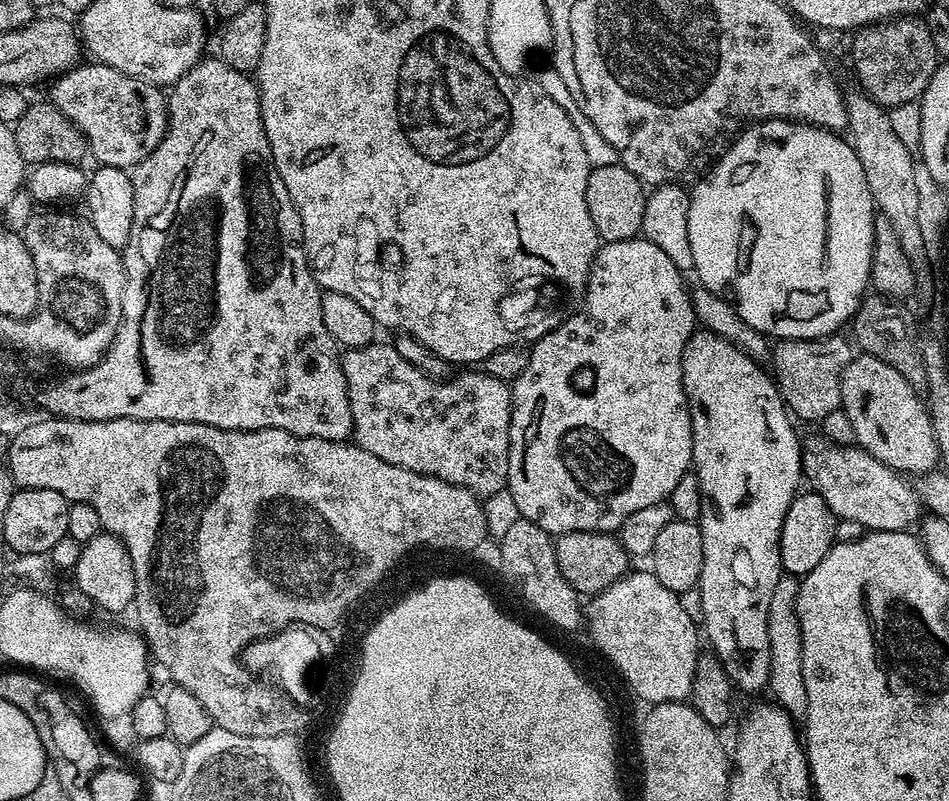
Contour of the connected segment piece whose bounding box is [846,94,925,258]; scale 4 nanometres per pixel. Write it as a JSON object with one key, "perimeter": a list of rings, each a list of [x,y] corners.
{"perimeter":[[[849,95],[847,139],[866,170],[866,182],[870,186],[873,205],[879,215],[885,216],[902,242],[902,250],[909,258],[925,251],[922,233],[918,228],[918,189],[915,185],[915,170],[918,167],[913,149],[906,146],[893,131],[893,123],[888,117],[889,109],[876,104],[868,96]]]}

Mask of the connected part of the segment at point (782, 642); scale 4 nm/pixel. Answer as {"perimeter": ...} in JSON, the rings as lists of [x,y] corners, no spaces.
{"perimeter":[[[787,574],[781,575],[778,586],[774,586],[774,598],[770,598],[768,629],[770,630],[770,678],[768,688],[771,699],[800,722],[808,715],[808,695],[806,678],[802,678],[802,630],[796,613],[796,595],[800,580]]]}

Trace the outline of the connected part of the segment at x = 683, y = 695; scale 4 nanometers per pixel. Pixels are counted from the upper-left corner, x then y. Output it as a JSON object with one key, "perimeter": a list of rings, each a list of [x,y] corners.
{"perimeter":[[[632,570],[591,597],[590,603],[594,638],[601,640],[600,645],[610,650],[616,664],[625,668],[625,675],[640,688],[648,703],[664,698],[669,704],[679,704],[691,697],[694,670],[702,655],[702,636],[698,624],[683,610],[677,593],[666,590],[651,571]]]}

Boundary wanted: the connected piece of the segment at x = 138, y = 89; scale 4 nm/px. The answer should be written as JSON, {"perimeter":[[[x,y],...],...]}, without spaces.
{"perimeter":[[[87,63],[76,64],[51,81],[50,103],[78,126],[88,143],[91,159],[96,159],[97,165],[131,170],[153,152],[166,134],[168,106],[165,93],[157,85],[122,74],[105,64]]]}

